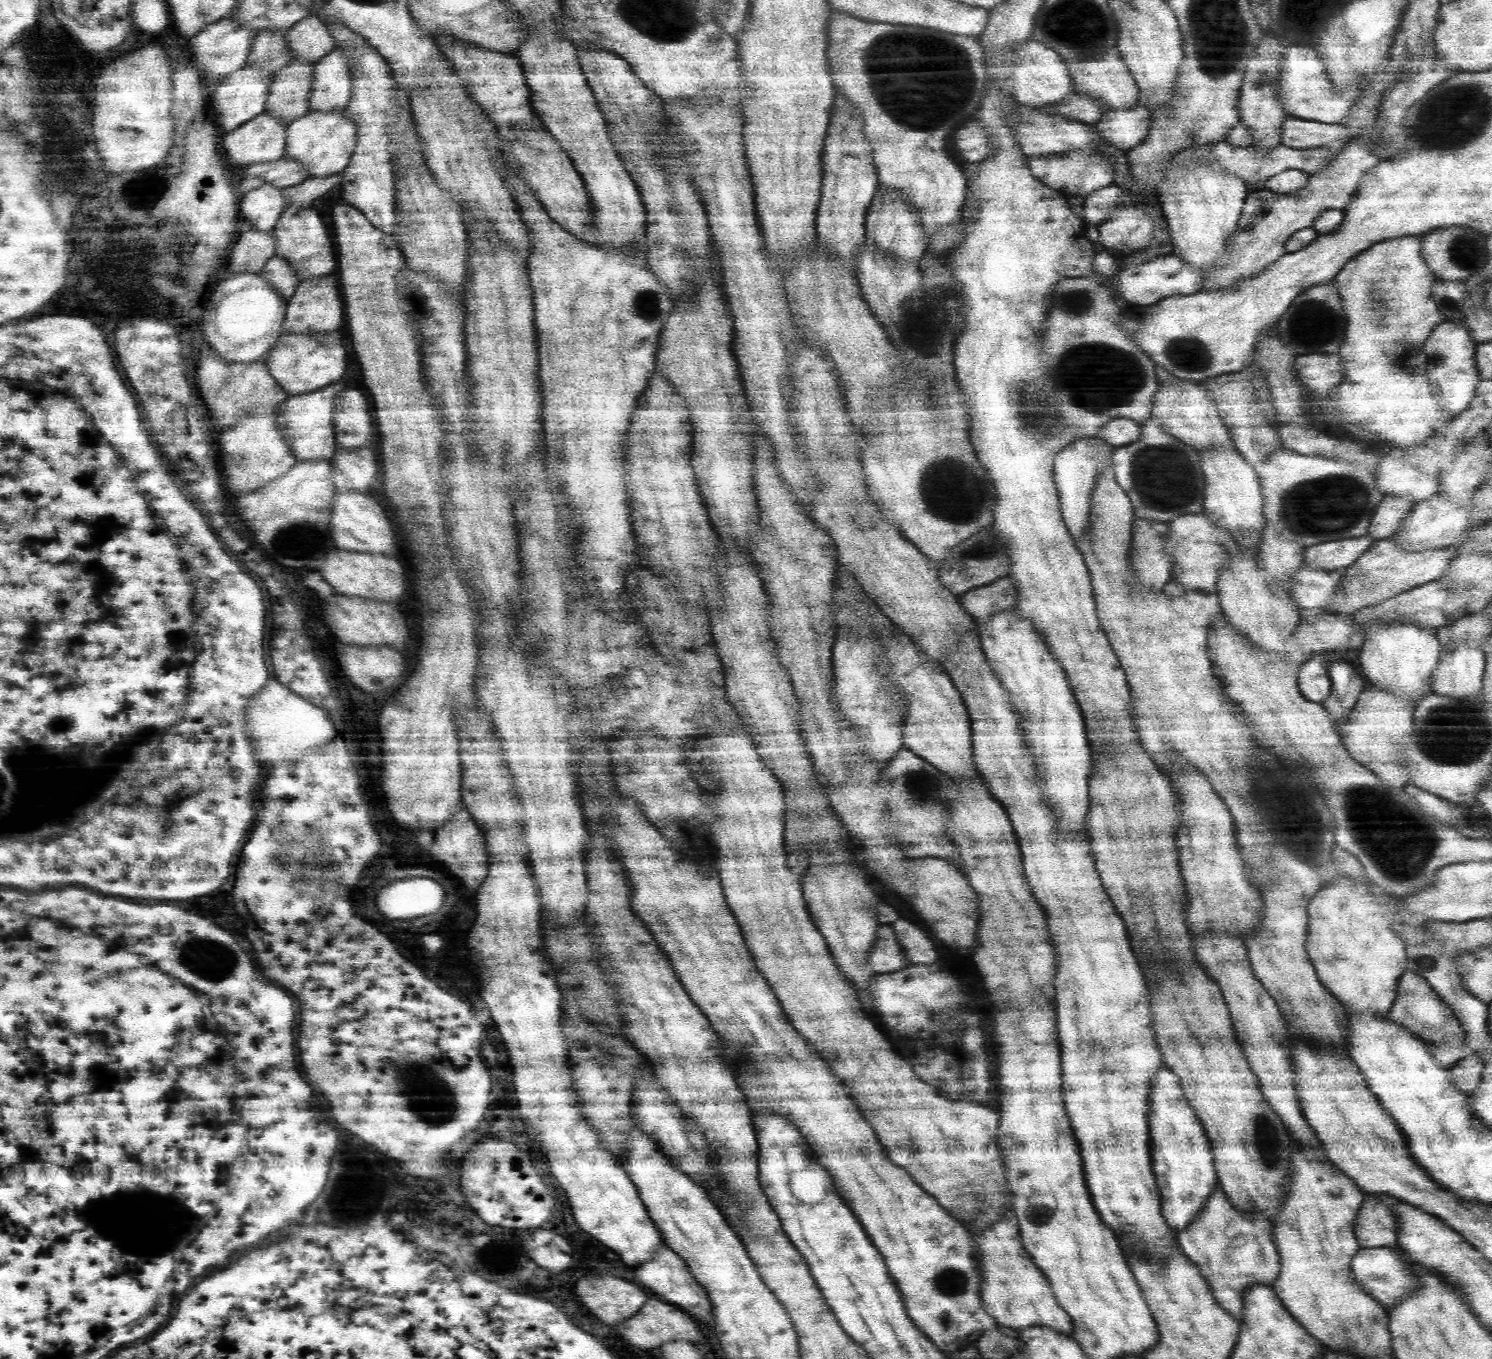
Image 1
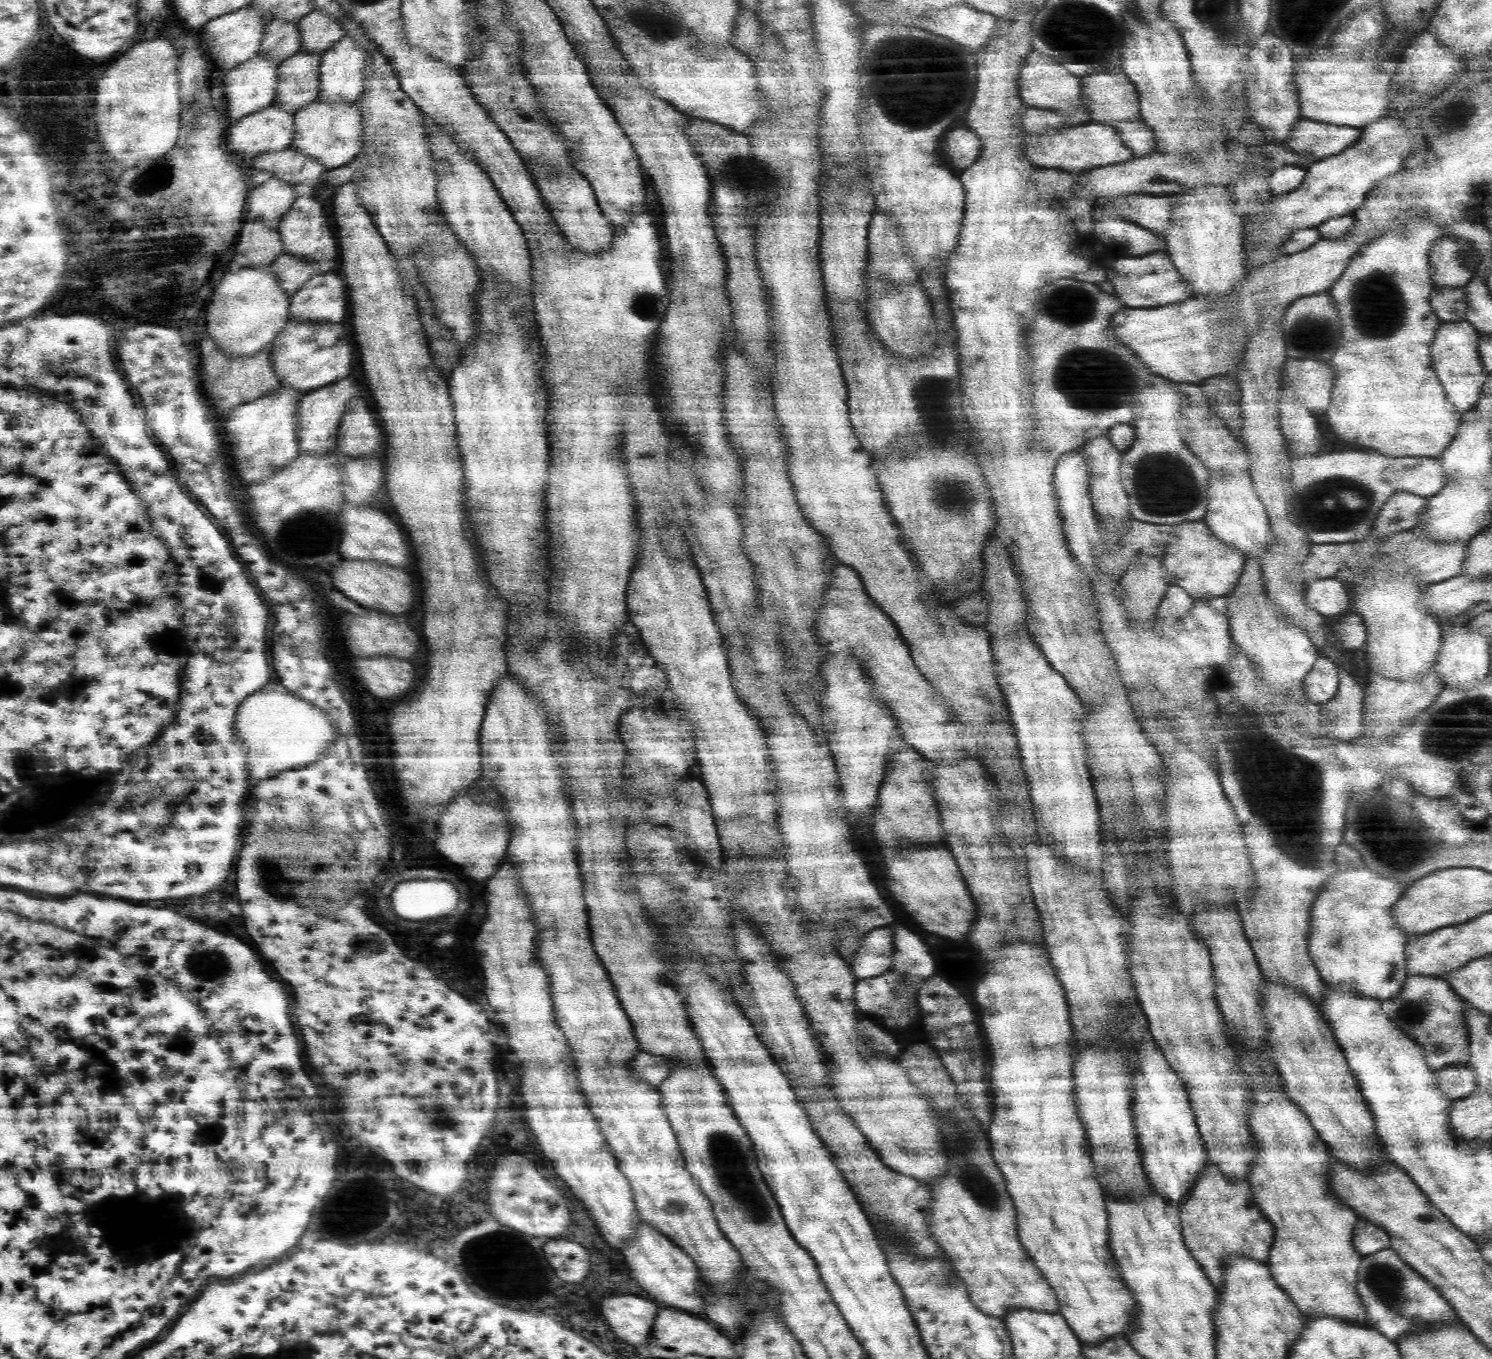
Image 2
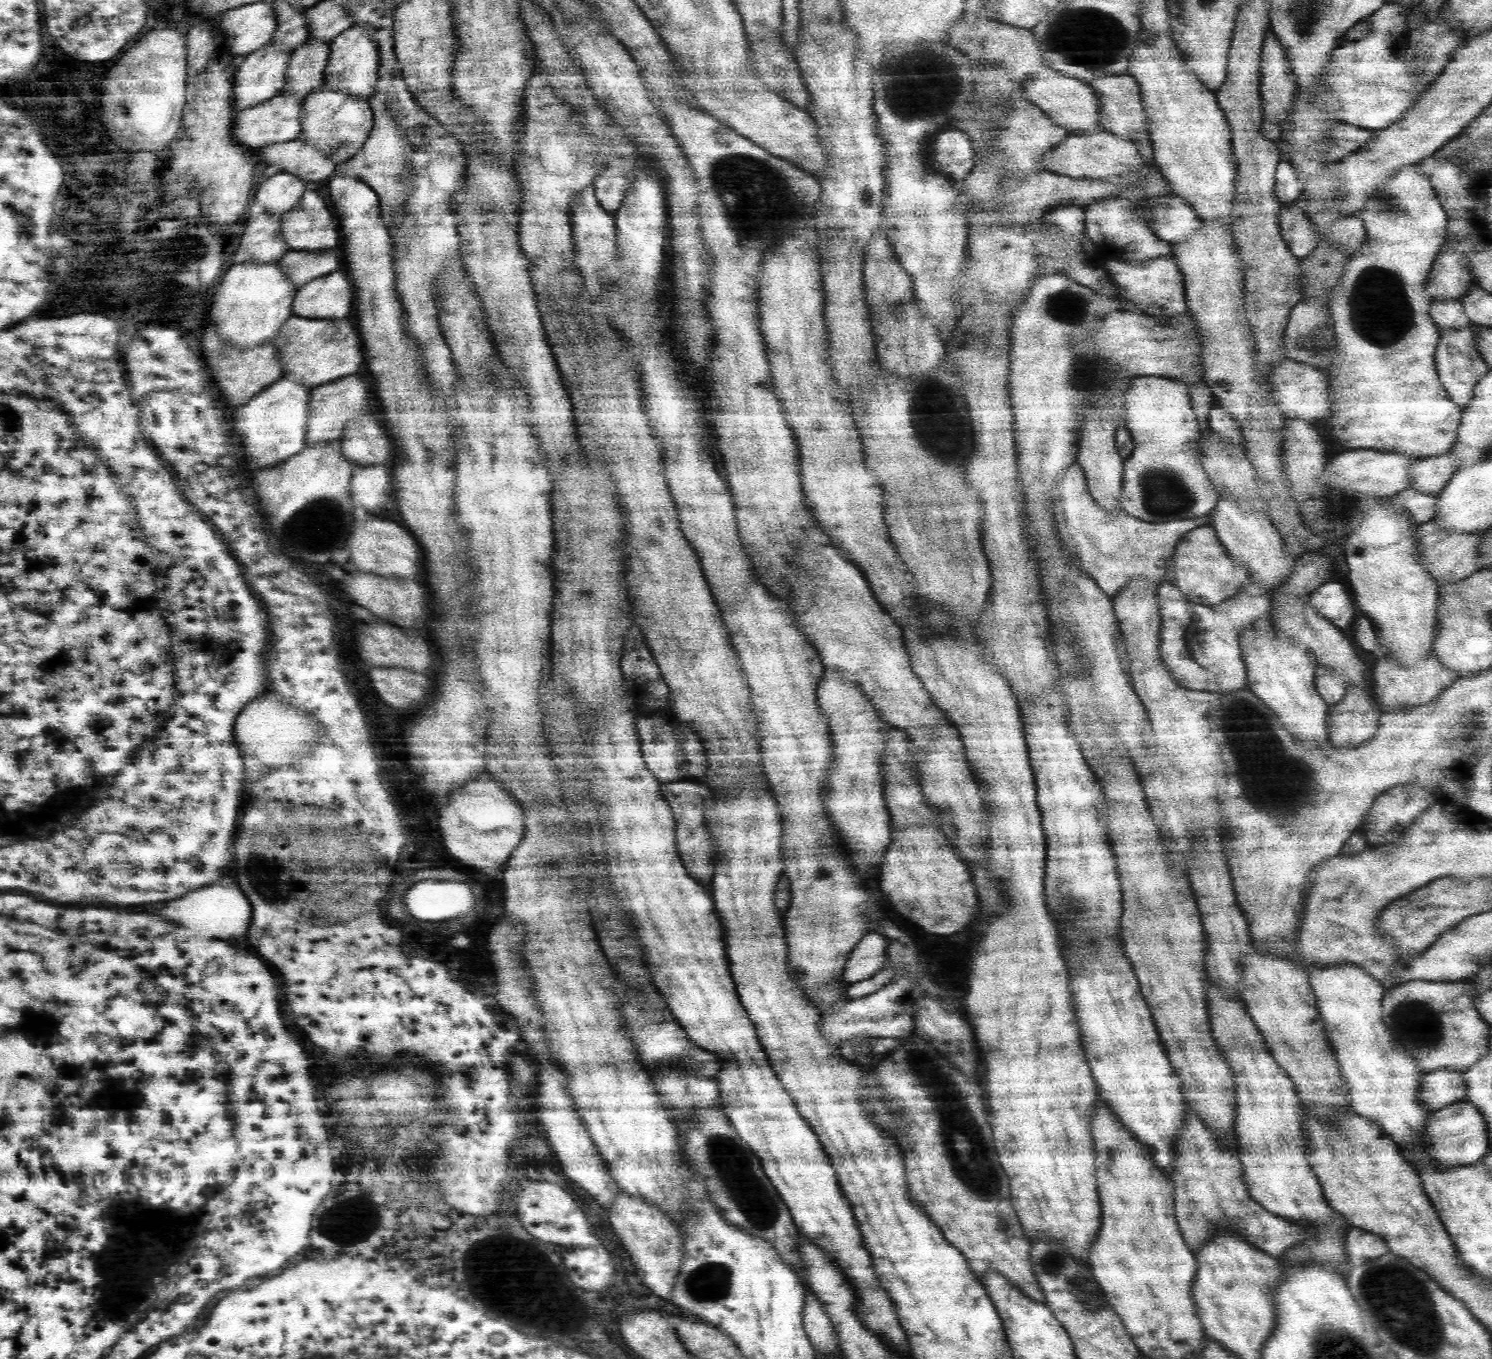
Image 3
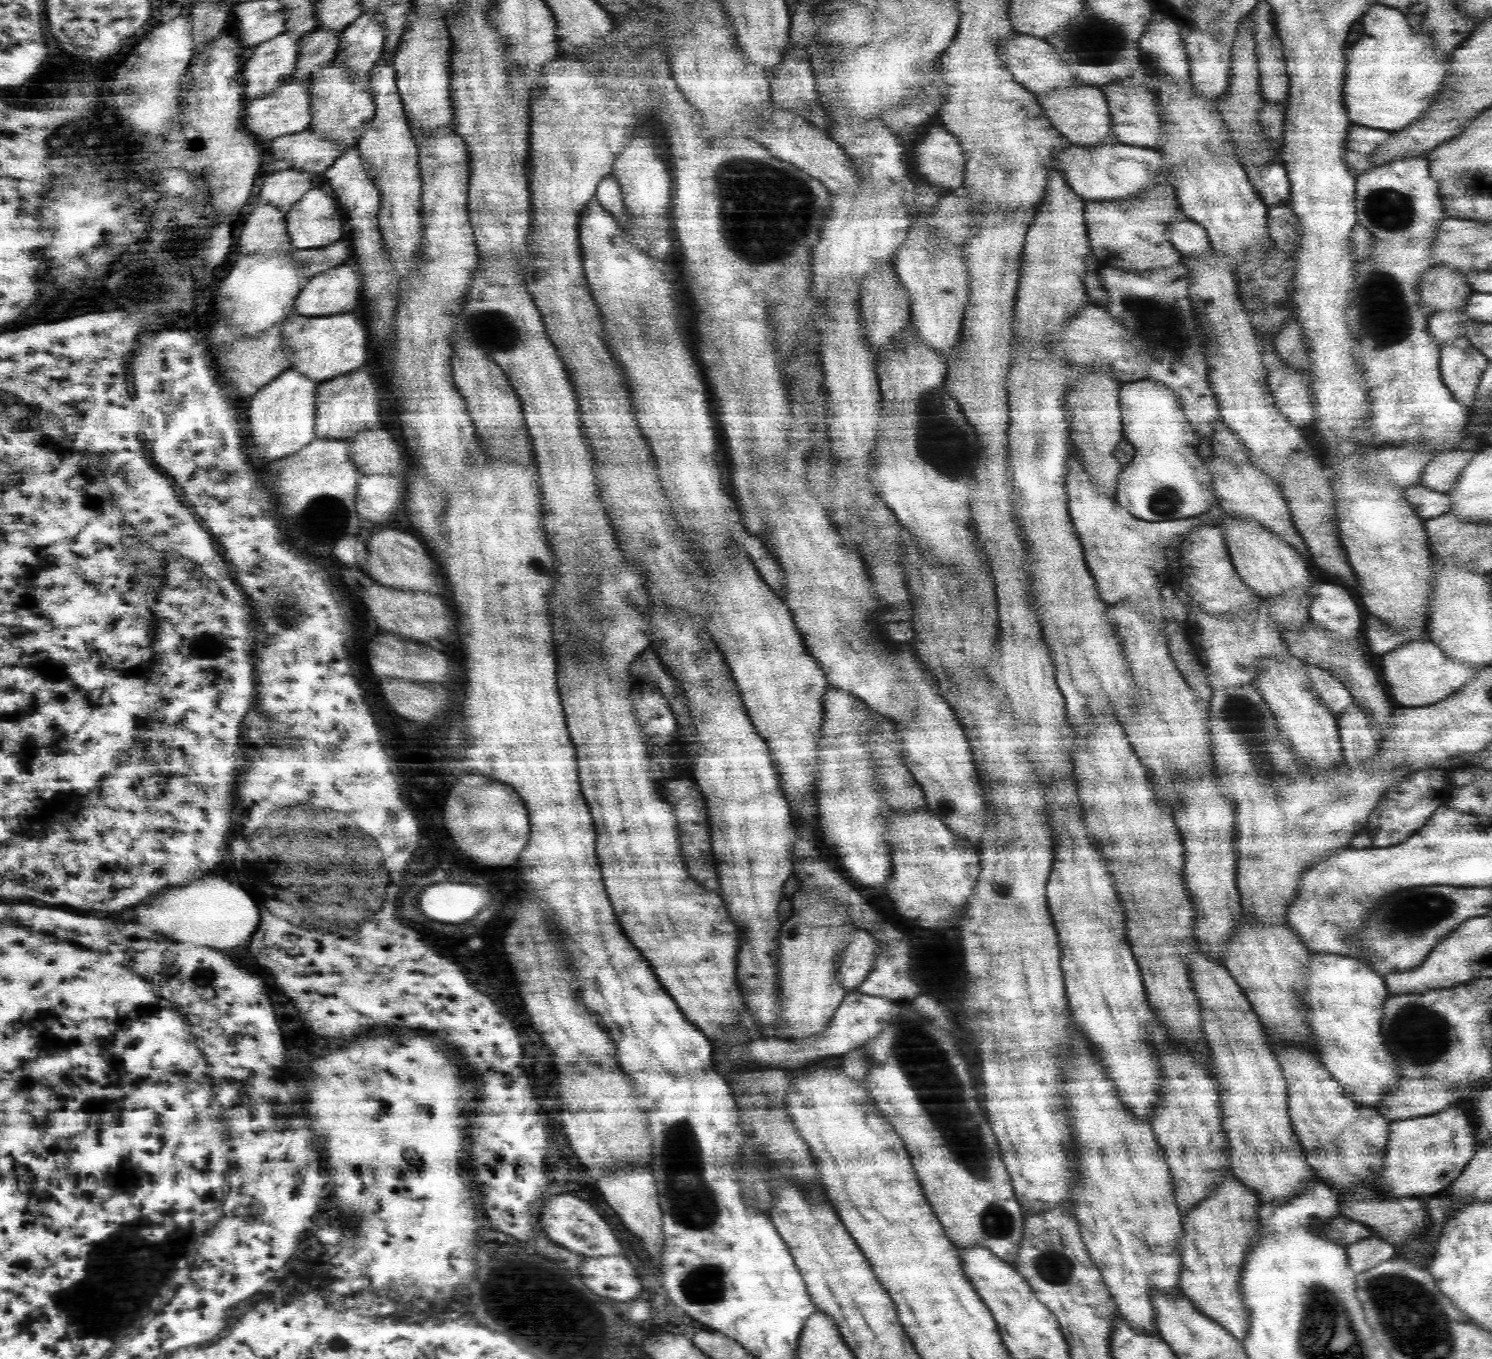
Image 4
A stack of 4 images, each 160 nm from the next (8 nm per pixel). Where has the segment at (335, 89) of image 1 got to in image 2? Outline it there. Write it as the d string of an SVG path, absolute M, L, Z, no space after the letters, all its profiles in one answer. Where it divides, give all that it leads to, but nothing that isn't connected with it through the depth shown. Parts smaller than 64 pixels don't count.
M345 36L321 54L318 100L354 104L362 96L362 66L366 66L366 58L362 58L359 47L352 38Z

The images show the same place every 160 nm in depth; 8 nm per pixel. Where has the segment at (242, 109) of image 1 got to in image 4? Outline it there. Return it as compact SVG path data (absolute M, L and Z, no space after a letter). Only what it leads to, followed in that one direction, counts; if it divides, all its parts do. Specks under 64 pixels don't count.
M284 32L271 38L270 40L262 42L254 56L246 62L242 74L244 74L244 80L248 82L246 84L246 96L248 98L258 98L274 88L278 88L280 84L284 84L288 80L288 76L292 76L295 72L295 66L297 64L299 56L298 40Z

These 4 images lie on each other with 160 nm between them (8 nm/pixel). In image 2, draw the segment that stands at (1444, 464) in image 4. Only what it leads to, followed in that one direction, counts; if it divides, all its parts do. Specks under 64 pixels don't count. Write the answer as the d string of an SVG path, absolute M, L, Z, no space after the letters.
M1434 457L1421 458L1418 466L1402 470L1392 483L1396 491L1406 491L1421 497L1430 497L1446 484L1446 476L1442 470L1442 460Z

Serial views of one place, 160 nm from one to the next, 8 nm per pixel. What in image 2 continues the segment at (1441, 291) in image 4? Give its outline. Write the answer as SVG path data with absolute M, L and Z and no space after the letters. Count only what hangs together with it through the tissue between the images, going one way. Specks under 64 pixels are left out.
M1446 235L1438 238L1428 254L1434 287L1466 286L1472 280L1472 270L1460 262L1454 238Z

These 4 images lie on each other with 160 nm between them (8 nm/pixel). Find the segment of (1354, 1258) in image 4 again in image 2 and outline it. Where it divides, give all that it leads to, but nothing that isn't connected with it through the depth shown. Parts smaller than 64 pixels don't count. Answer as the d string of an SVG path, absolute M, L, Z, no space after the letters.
M1360 1217L1353 1232L1354 1249L1362 1256L1391 1247L1390 1236L1385 1229L1370 1219Z

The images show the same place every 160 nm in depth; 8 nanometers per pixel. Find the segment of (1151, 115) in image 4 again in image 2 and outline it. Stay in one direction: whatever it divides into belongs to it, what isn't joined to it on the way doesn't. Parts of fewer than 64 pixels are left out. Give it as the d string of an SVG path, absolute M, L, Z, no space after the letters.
M1106 70L1080 76L1084 107L1096 122L1112 124L1140 118L1139 96L1126 73Z

